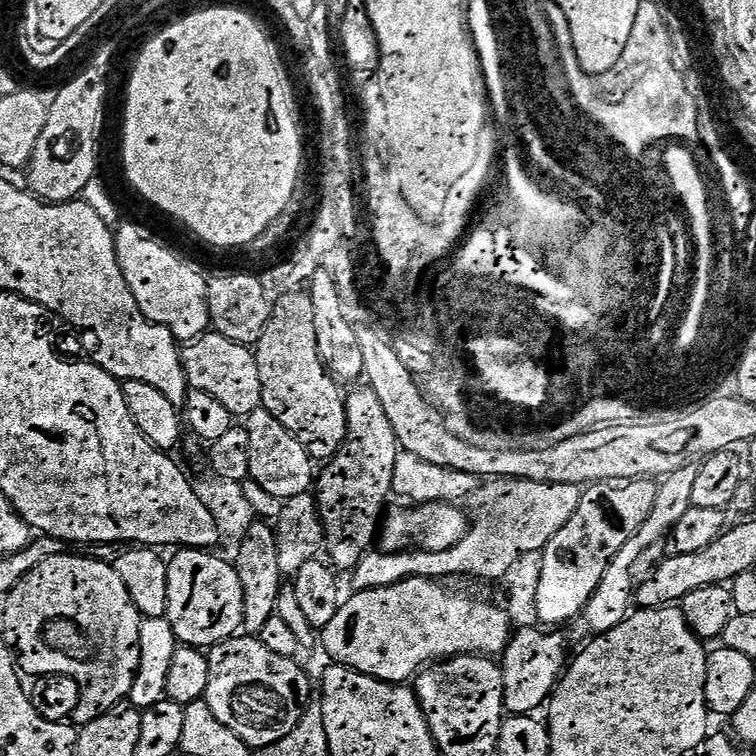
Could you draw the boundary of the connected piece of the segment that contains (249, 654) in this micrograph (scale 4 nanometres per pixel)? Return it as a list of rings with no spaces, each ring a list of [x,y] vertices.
[[[237,634],[230,640],[215,644],[207,653],[210,682],[206,686],[204,699],[207,700],[210,710],[214,710],[214,718],[218,718],[222,726],[230,726],[230,730],[234,730],[238,738],[245,740],[249,748],[259,750],[278,743],[296,729],[313,699],[314,684],[308,681],[307,674],[296,665],[295,659],[274,654],[255,635],[244,635]]]

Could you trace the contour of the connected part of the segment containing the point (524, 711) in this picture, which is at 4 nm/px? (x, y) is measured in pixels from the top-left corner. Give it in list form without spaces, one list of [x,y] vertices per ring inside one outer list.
[[[535,627],[524,628],[521,632],[519,629],[509,640],[506,651],[502,653],[504,707],[513,716],[527,716],[535,713],[535,708],[543,709],[556,691],[556,685],[559,684],[570,660],[568,644],[560,633],[563,631]]]

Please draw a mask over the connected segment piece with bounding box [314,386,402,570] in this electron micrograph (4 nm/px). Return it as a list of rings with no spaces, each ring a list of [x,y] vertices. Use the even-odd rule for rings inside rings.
[[[372,387],[363,388],[361,392],[347,393],[344,409],[348,438],[340,447],[340,455],[333,456],[323,465],[324,473],[321,476],[319,473],[314,484],[316,507],[324,528],[326,556],[328,554],[327,559],[336,570],[354,569],[369,551],[368,543],[375,536],[377,539],[378,521],[392,492],[395,460],[402,451],[378,394]]]

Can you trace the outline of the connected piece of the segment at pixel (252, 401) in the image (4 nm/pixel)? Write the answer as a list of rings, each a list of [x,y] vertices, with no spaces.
[[[212,330],[201,336],[199,340],[191,341],[183,349],[182,359],[189,385],[210,394],[210,398],[218,398],[218,402],[222,402],[222,406],[226,406],[226,410],[230,410],[232,417],[247,418],[252,411],[261,407],[262,378],[258,378],[258,362],[251,347],[230,342],[228,338],[219,336],[215,330]]]

